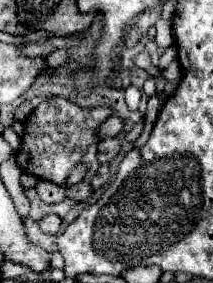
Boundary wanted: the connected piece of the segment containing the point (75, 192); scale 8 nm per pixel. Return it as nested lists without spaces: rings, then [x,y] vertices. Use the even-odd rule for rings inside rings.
[[[53,96],[43,100],[33,114],[25,120],[25,132],[21,136],[21,148],[17,152],[17,162],[19,166],[37,176],[37,178],[45,178],[53,184],[59,184],[67,190],[67,198],[73,200],[81,200],[85,196],[85,202],[91,198],[93,190],[91,190],[91,178],[95,176],[99,162],[97,162],[97,144],[99,144],[99,126],[113,114],[113,108],[109,106],[99,106],[99,108],[79,108],[77,104]],[[79,162],[87,162],[89,164],[89,172],[85,176],[85,180],[81,184],[75,186],[67,186],[65,180],[71,172],[71,168]]]

